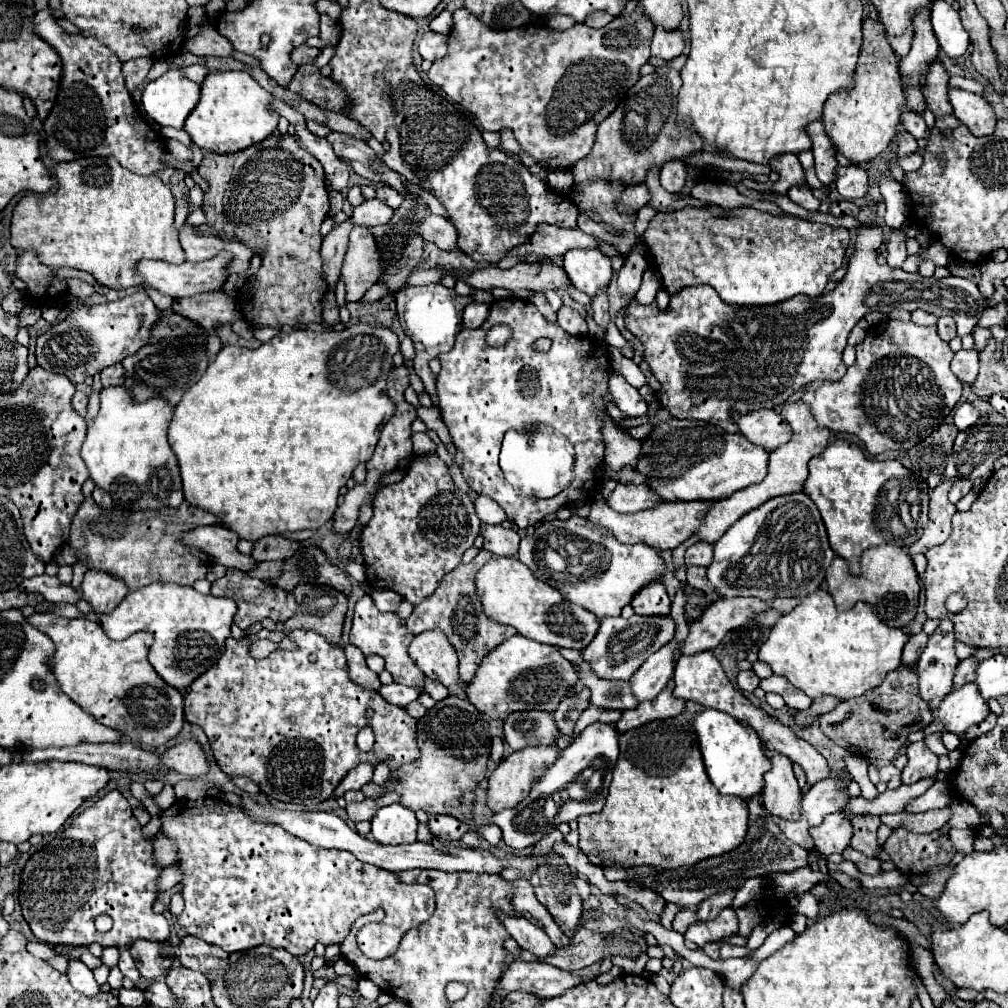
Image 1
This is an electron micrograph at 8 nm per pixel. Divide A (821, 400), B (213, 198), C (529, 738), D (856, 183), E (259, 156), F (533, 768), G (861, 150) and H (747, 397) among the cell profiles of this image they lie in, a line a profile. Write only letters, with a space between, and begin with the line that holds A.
A
B E
C
D
F
G
H

